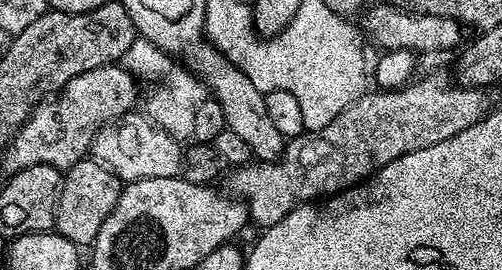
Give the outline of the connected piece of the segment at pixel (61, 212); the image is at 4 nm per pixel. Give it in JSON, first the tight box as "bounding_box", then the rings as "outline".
{"bounding_box":[54,159,123,247],"outline":[[[83,159],[77,161],[74,166],[65,170],[62,187],[58,190],[56,204],[54,206],[54,225],[56,232],[79,247],[93,246],[96,235],[100,231],[100,227],[104,227],[104,219],[108,219],[108,215],[112,215],[112,207],[116,207],[116,199],[120,199],[123,182],[113,177],[100,162],[93,159]]]}

